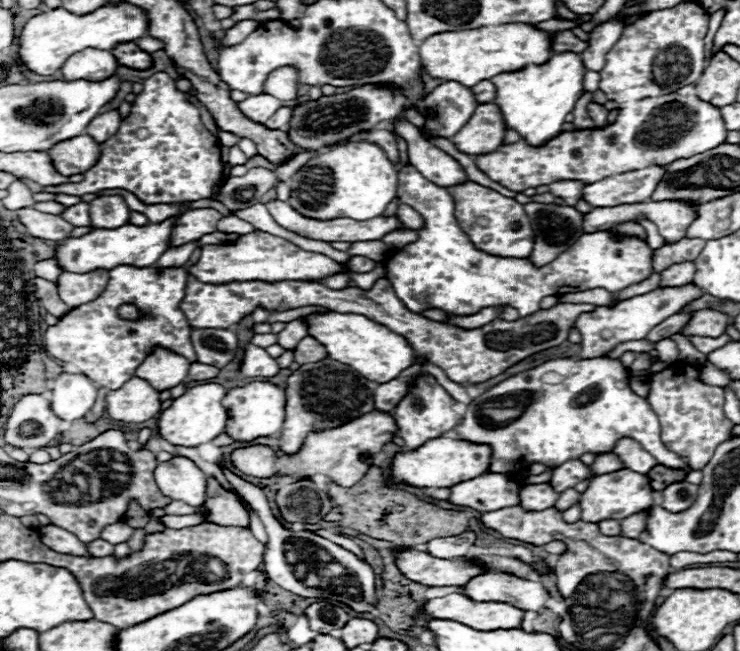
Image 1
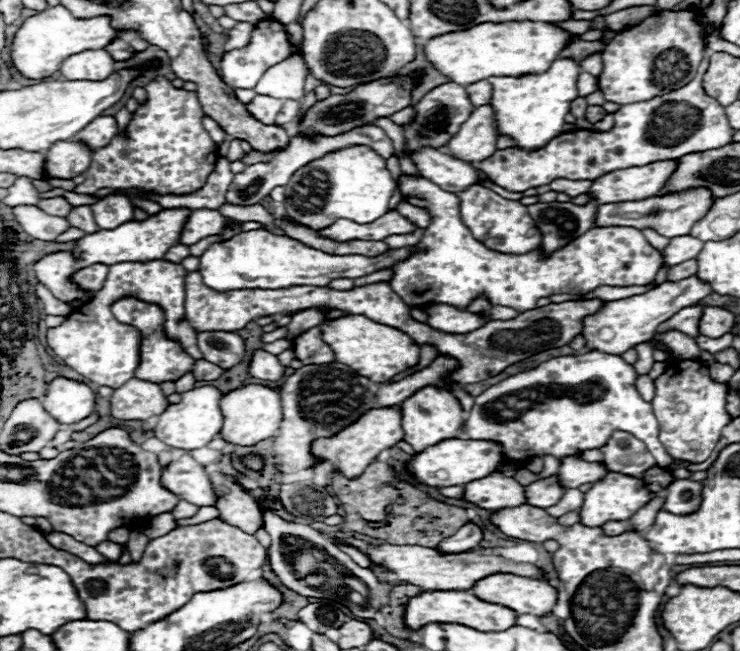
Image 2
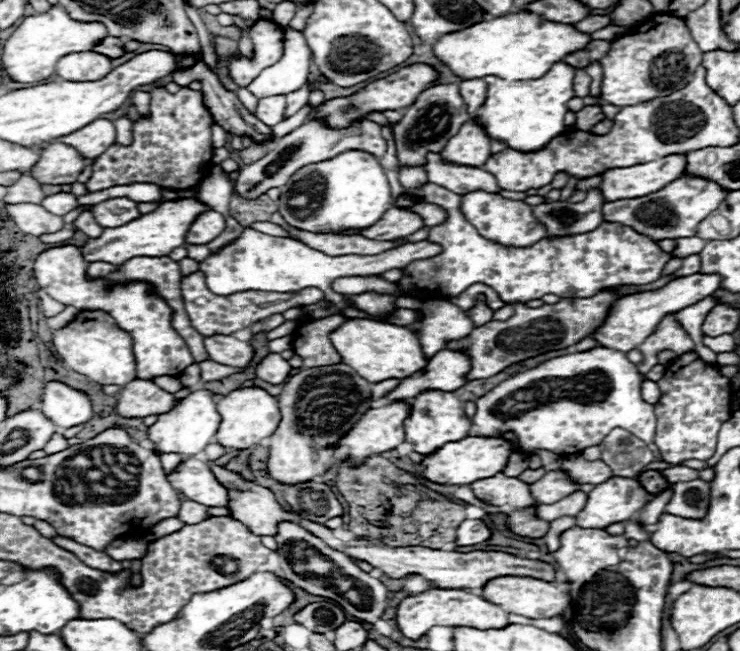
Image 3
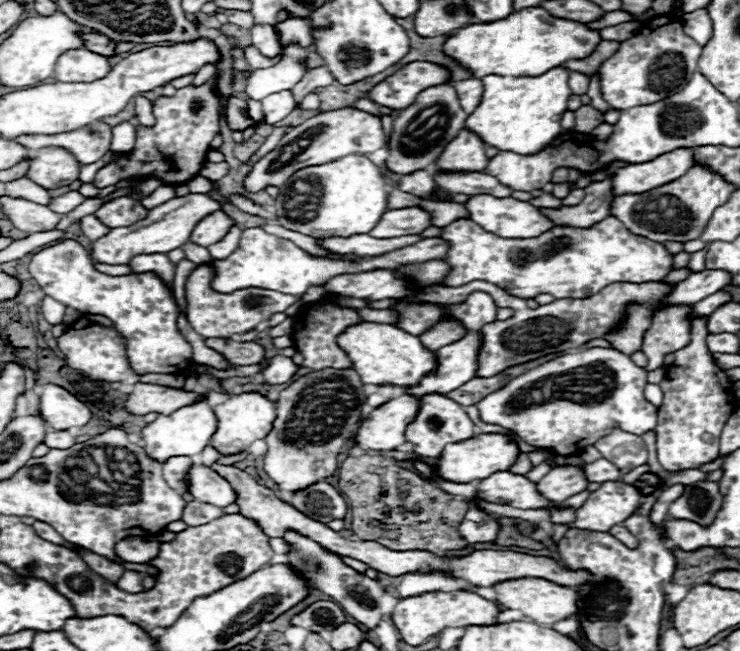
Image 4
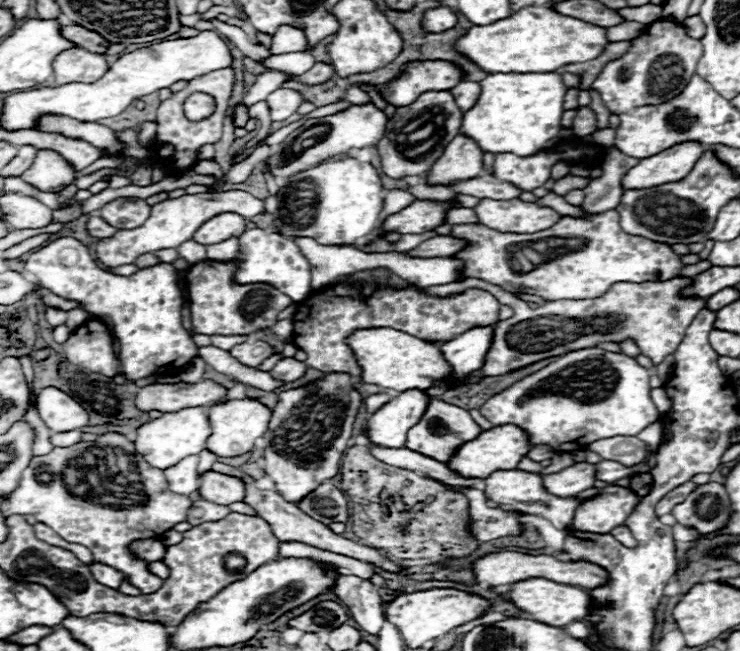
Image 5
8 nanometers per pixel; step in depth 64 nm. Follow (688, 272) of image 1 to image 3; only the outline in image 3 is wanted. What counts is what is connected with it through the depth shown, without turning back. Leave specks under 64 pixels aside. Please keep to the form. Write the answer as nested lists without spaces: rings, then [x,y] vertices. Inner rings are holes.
[[[692,254],[688,258],[684,258],[684,264],[680,270],[676,270],[674,274],[680,278],[680,276],[690,276],[690,274],[696,274],[700,272],[700,256],[698,254]]]

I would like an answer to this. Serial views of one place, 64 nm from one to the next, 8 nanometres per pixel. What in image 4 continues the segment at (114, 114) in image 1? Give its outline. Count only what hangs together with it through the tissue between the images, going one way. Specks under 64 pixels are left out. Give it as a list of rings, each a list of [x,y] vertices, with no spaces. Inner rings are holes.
[[[94,124],[64,134],[22,134],[14,140],[30,150],[40,150],[46,146],[64,148],[78,160],[80,166],[86,166],[100,160],[110,150],[110,138],[112,138],[110,126]]]

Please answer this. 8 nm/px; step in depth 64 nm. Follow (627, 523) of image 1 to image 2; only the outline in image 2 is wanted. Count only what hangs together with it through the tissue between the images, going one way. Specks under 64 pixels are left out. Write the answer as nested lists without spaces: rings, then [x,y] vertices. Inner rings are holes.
[[[664,496],[662,498],[654,498],[652,502],[648,502],[648,506],[644,506],[644,510],[640,510],[638,514],[632,516],[632,520],[630,520],[632,528],[638,530],[638,532],[642,532],[648,526],[652,526],[656,514],[662,510],[662,504],[664,504]]]

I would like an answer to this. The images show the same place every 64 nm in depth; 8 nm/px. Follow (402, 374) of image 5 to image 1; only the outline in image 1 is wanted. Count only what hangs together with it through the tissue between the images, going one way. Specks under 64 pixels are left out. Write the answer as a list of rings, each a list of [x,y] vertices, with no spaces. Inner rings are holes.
[[[338,312],[312,314],[312,316],[308,316],[308,320],[310,320],[308,332],[320,344],[326,346],[328,356],[332,360],[352,366],[356,372],[366,376],[370,382],[384,384],[384,382],[394,380],[402,370],[410,368],[418,356],[414,352],[414,348],[406,342],[404,336],[400,336],[400,334],[388,330],[386,326],[376,324],[360,314],[338,314]]]

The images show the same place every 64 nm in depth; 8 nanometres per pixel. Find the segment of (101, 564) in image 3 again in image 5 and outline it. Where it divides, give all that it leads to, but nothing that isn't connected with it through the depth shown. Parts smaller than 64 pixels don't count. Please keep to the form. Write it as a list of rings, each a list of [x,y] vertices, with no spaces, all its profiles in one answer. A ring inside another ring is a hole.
[[[94,562],[94,564],[90,564],[90,572],[92,572],[92,576],[94,576],[96,582],[100,582],[100,584],[104,584],[108,588],[118,590],[120,584],[122,584],[122,574],[118,570],[112,570],[110,566]]]

